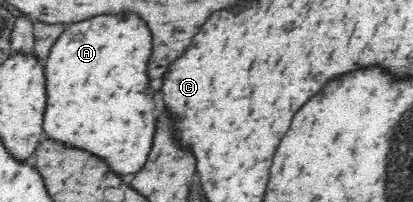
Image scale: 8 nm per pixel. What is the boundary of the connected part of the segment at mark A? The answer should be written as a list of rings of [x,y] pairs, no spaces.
[[[94,18],[66,28],[51,46],[43,68],[46,110],[44,134],[48,140],[90,152],[100,158],[114,174],[128,176],[144,168],[156,131],[154,125],[154,97],[150,95],[146,64],[150,56],[150,34],[138,18]]]

